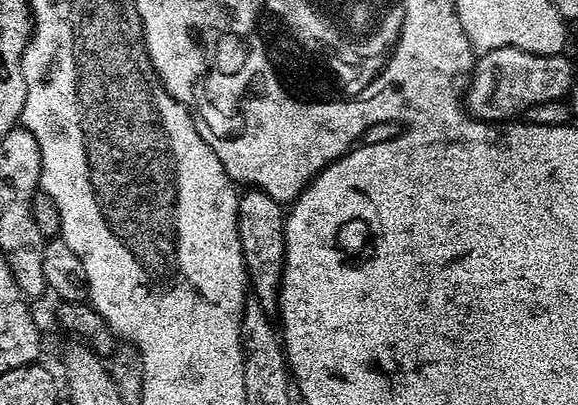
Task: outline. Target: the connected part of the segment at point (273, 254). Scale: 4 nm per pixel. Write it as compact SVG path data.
M251 187L239 193L237 235L241 239L241 255L247 268L247 284L261 308L269 315L276 312L279 300L279 284L283 278L285 259L286 222L284 206L265 191Z

